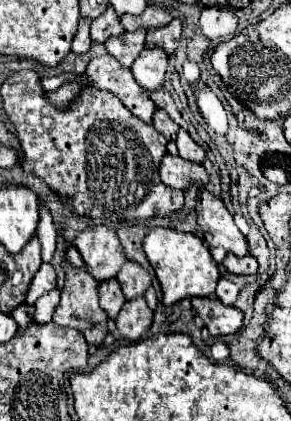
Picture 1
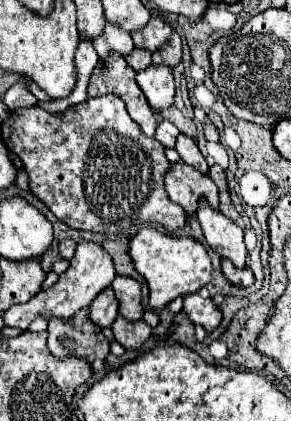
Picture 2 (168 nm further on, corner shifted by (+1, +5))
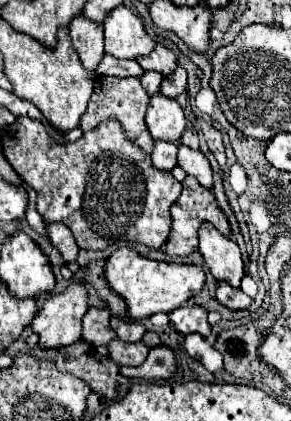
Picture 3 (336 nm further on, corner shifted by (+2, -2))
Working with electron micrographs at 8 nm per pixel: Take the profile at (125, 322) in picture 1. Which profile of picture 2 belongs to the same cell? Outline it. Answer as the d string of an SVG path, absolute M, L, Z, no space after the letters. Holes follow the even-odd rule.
M123 317L115 319L111 331L115 335L115 341L121 343L125 349L139 349L151 337L151 327L145 321L129 323L123 321Z

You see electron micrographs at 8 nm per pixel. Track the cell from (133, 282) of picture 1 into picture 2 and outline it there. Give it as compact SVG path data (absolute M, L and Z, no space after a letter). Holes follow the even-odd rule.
M115 277L111 283L115 297L119 301L119 315L127 321L141 321L141 285L131 277Z

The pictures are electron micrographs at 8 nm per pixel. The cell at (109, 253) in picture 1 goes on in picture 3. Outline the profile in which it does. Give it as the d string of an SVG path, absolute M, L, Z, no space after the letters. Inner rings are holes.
M80 266L80 270L74 274L72 284L56 296L48 296L44 306L40 308L40 312L34 316L30 326L36 334L40 334L40 344L44 348L66 346L66 344L76 342L82 336L82 318L88 312L88 288L86 288L84 278L86 278L86 268Z

